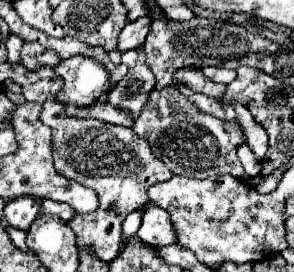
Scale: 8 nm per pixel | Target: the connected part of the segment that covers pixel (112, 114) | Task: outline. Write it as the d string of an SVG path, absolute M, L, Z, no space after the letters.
M100 105L100 107L66 107L66 113L70 117L82 117L82 119L100 119L106 123L114 123L114 125L124 125L124 127L132 127L132 119L128 117L126 111L112 107L112 105Z

